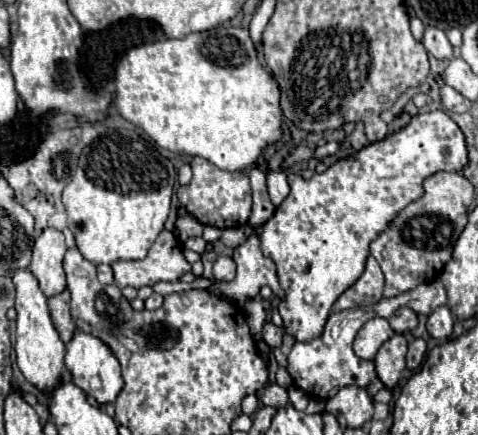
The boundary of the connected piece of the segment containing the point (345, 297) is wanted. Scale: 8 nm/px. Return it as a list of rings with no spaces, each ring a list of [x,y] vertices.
[[[369,255],[363,275],[335,301],[333,311],[375,305],[381,297],[383,297],[383,273],[381,273],[375,257]]]

